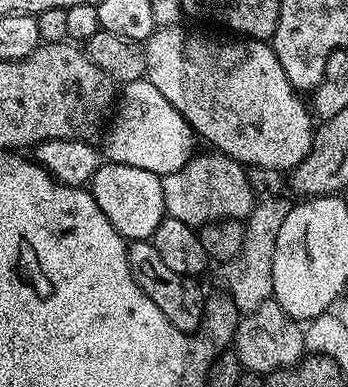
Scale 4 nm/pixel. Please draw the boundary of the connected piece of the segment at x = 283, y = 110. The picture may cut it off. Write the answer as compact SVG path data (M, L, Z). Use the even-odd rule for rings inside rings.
M173 26L170 28L157 28L151 36L148 37L144 44L144 53L146 54L146 79L154 82L154 86L158 86L158 94L162 94L162 98L166 98L166 102L170 102L170 106L174 106L174 110L178 110L178 114L182 114L182 118L186 118L186 122L192 127L192 131L196 133L201 141L209 140L211 147L217 152L223 152L232 160L236 160L239 164L247 166L249 169L260 168L259 170L270 170L281 172L283 174L291 173L292 169L298 167L300 163L310 154L310 146L312 145L312 134L314 131L313 113L310 111L309 105L302 101L301 93L295 91L290 86L290 82L286 78L286 70L282 70L282 62L278 62L278 58L274 54L271 43L263 40L250 40L247 38L229 38L224 36L207 36L204 32L191 32L185 26Z

